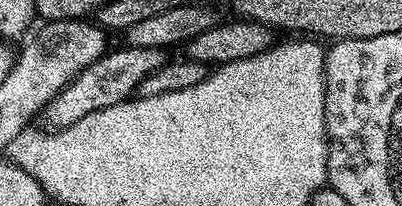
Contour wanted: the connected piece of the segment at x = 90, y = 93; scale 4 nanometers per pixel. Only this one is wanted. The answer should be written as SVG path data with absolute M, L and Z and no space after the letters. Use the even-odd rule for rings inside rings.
M124 45L123 50L108 49L93 64L89 64L70 84L41 111L42 125L52 130L64 130L69 124L81 120L81 116L89 116L89 112L97 112L101 108L109 108L118 102L126 102L138 91L141 80L157 68L161 68L169 60L167 50L157 48L137 48Z

